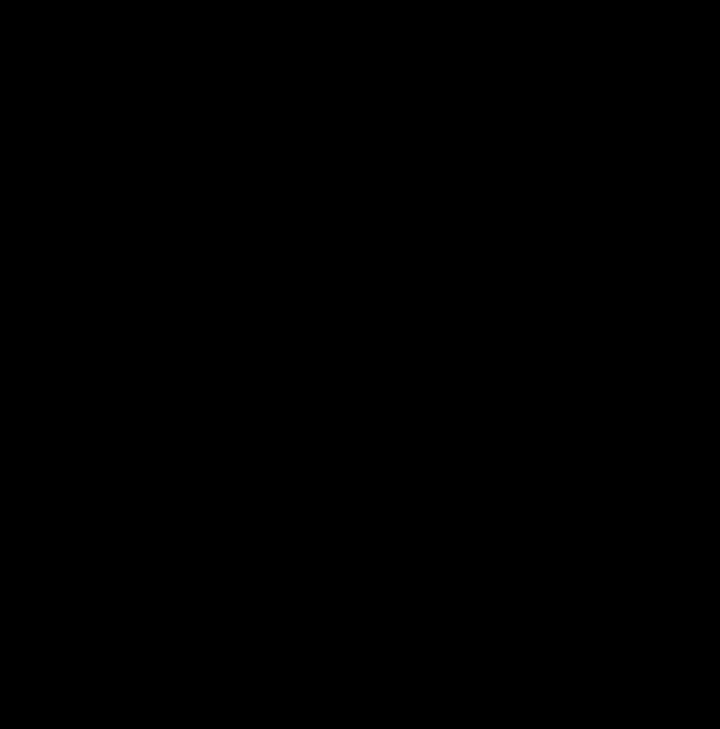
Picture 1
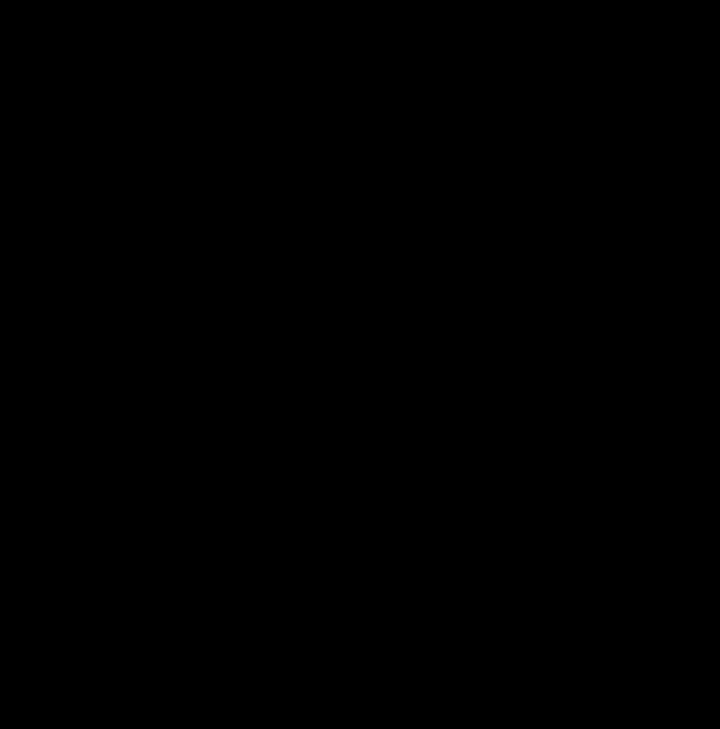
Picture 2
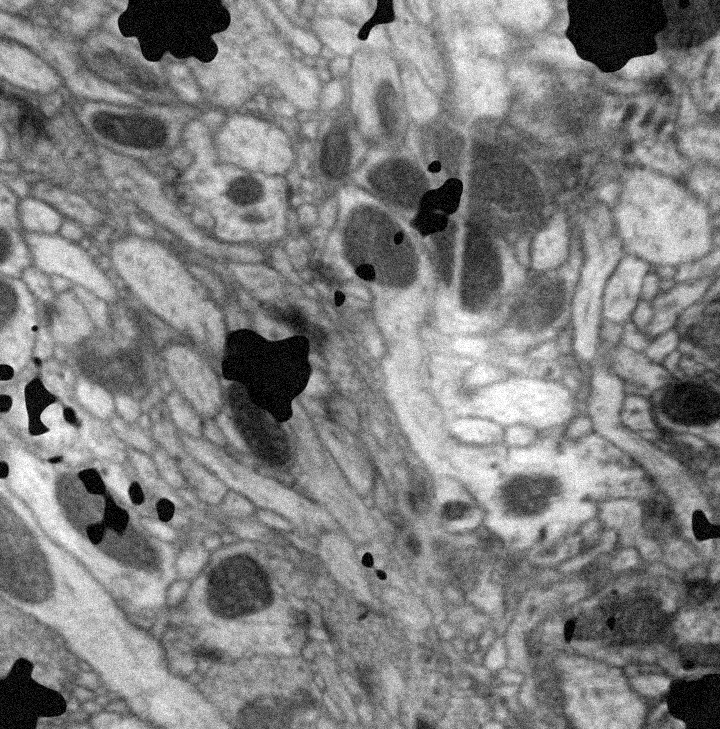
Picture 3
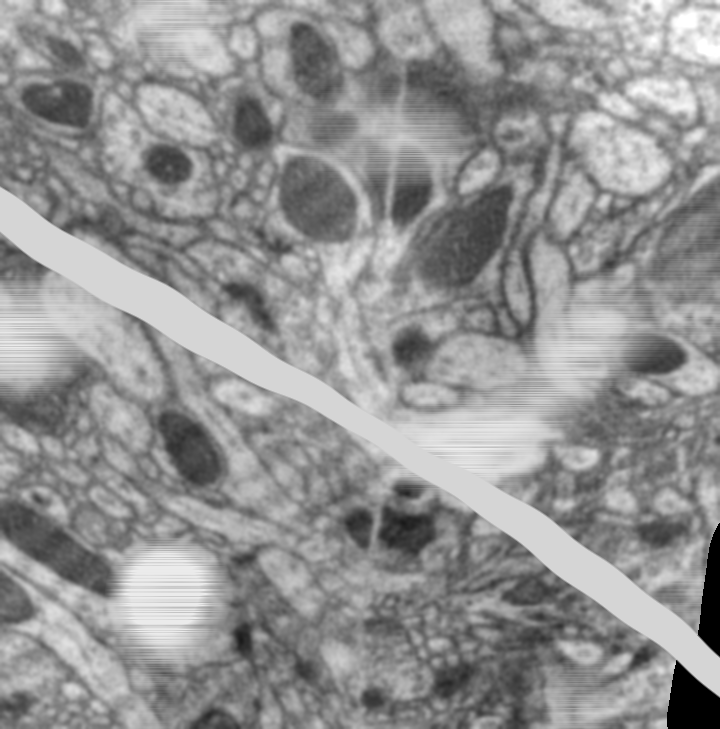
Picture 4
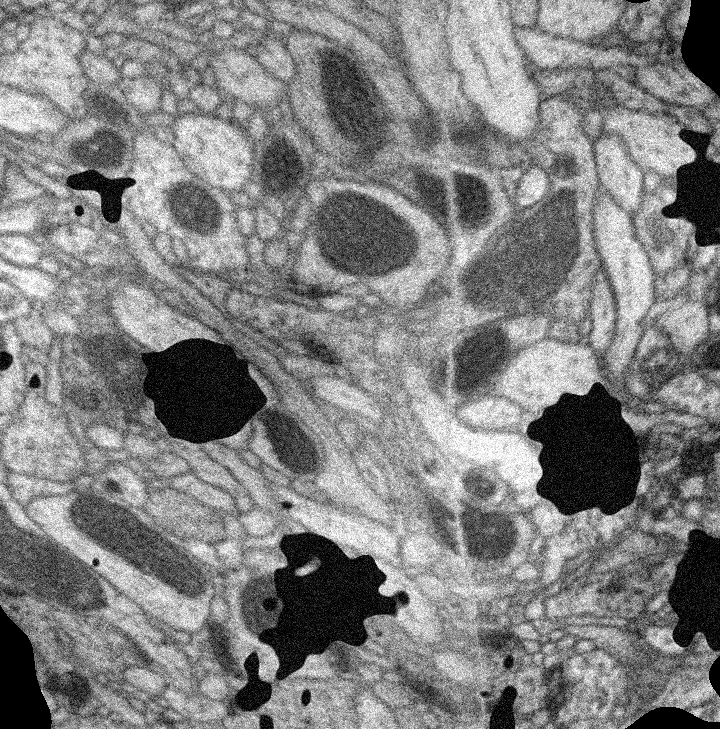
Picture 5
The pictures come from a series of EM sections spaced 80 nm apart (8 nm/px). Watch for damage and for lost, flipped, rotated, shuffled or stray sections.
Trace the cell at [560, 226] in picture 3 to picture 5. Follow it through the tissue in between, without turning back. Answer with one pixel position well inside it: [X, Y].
[534, 185]

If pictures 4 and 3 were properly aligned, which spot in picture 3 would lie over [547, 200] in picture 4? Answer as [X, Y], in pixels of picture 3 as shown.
[604, 273]

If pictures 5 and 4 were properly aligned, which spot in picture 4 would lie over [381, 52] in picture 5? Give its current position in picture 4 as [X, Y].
[346, 13]

